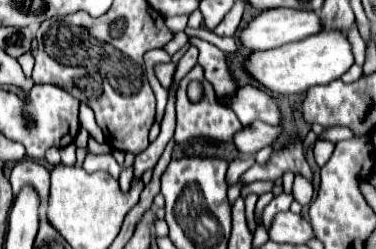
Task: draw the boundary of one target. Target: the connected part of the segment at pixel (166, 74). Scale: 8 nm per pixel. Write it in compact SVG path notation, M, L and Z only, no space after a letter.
M169 62L169 64L157 64L157 66L155 66L155 74L157 74L157 78L159 78L161 86L169 90L169 88L171 88L171 84L173 84L175 64L173 64L173 62Z

